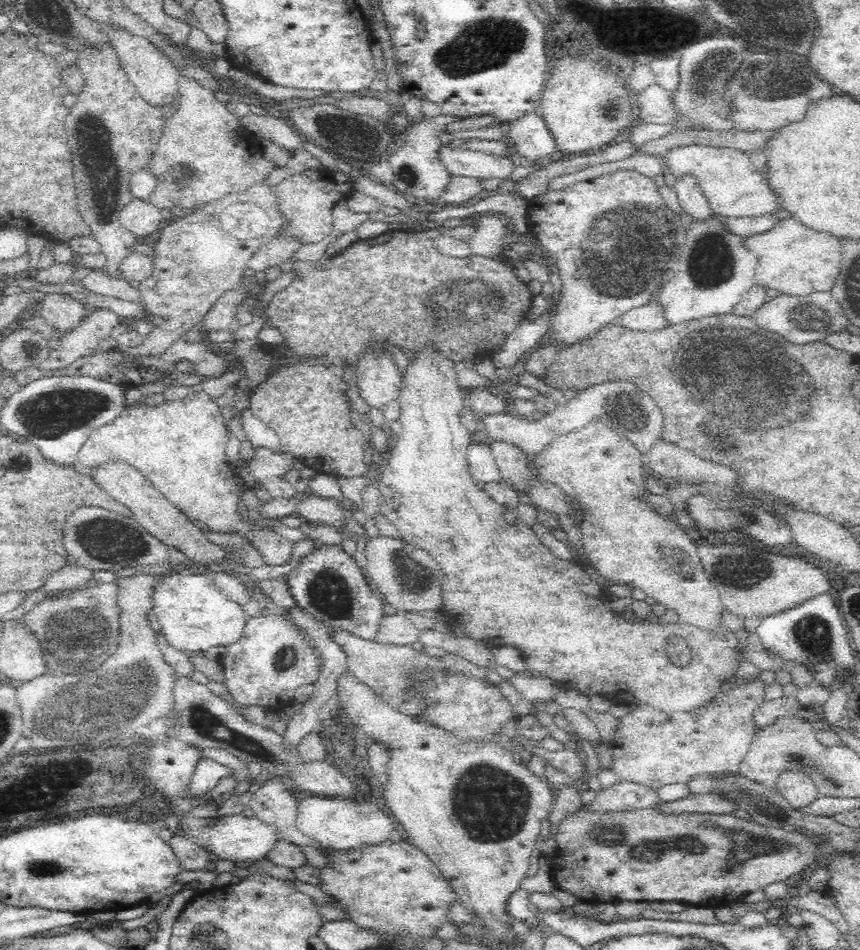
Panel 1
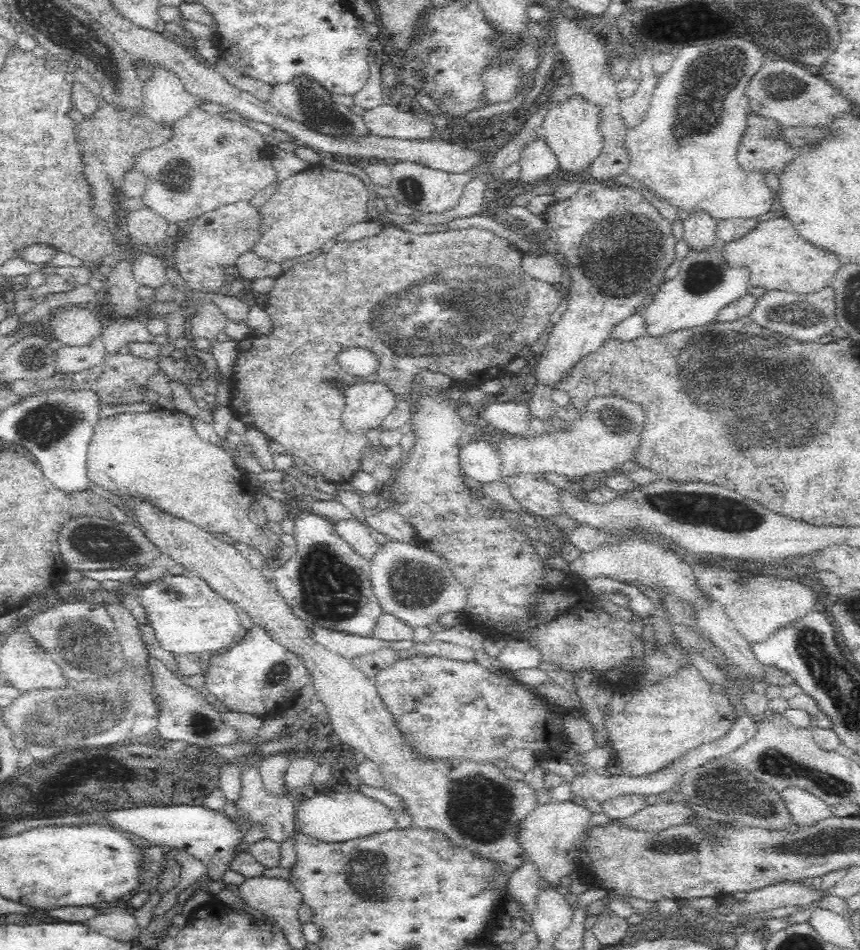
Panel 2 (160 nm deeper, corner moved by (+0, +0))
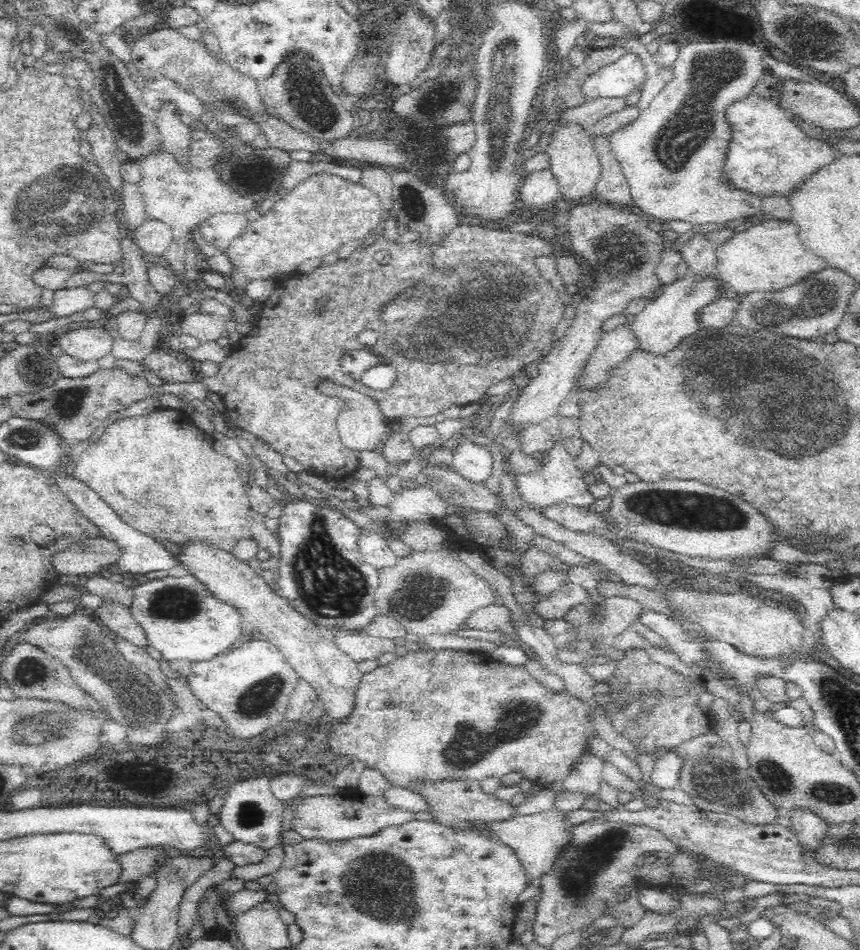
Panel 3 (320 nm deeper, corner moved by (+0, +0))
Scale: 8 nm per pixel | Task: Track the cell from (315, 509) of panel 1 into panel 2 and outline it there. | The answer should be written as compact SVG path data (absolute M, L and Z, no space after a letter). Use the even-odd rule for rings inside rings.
M354 518L332 521L334 530L341 536L360 557L366 561L372 559L380 544L369 532L366 525Z

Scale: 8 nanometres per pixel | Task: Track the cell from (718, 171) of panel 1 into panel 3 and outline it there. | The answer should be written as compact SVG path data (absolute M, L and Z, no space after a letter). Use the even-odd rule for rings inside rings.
M690 42L681 45L672 65L674 78L654 96L648 108L640 111L632 124L609 136L610 147L628 181L633 205L651 220L665 225L670 220L685 220L693 226L726 224L760 212L762 195L732 187L724 164L732 140L732 125L728 123L726 108L746 98L756 82L766 74L762 58L764 53L754 42Z

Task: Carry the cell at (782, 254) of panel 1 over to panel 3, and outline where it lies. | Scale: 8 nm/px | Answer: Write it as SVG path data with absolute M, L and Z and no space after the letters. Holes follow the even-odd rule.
M768 219L715 247L716 274L732 291L742 296L757 291L781 292L799 284L803 279L816 275L826 268L826 262L809 251L800 238L796 238L796 226L784 219Z

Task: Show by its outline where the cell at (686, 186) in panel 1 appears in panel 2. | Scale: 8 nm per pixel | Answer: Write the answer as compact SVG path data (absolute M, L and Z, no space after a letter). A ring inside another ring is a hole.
M702 207L690 211L683 221L684 242L690 248L696 247L696 249L707 249L712 245L716 245L716 242L718 242L716 234L717 221Z

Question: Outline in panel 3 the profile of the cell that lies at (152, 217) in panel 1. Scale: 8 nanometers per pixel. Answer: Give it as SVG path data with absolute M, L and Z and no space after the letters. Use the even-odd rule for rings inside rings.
M146 219L134 230L138 246L152 259L160 259L173 240L171 228L156 219Z

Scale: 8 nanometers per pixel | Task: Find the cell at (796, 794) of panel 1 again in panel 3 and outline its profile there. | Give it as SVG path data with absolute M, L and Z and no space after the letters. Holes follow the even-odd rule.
M794 808L785 814L792 820L792 830L800 844L815 849L828 830L827 823L810 808Z

